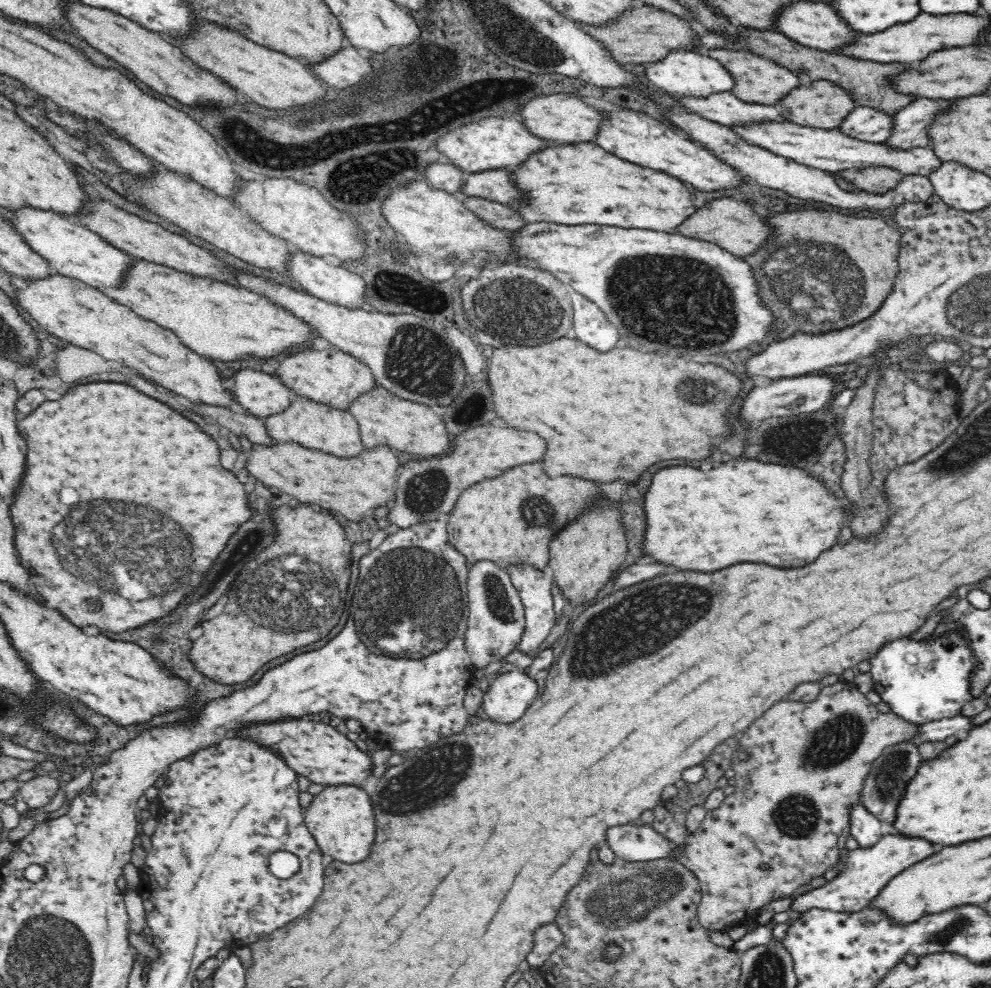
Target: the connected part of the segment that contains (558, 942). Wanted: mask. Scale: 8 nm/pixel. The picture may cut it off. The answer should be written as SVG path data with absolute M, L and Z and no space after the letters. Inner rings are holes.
M548 924L536 930L533 950L525 961L531 969L539 969L547 962L550 956L562 945L563 933L556 924Z

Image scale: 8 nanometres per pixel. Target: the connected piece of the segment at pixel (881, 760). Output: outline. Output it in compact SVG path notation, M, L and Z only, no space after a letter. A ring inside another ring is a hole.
M898 743L887 746L884 752L873 762L872 768L864 782L861 792L861 803L878 818L880 823L892 826L896 820L896 806L900 804L900 798L904 796L906 784L914 778L916 770L923 763L922 757L918 752L918 747L912 743Z

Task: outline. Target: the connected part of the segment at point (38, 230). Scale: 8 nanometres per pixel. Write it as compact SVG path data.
M26 207L20 212L3 211L10 217L11 224L32 247L32 250L51 264L54 272L82 281L95 289L104 287L118 289L125 276L130 274L135 258L112 246L99 234L92 232L78 218L64 217L54 211L44 211Z

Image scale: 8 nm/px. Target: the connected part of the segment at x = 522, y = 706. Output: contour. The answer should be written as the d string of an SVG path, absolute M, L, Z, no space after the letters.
M524 670L498 674L484 693L482 716L504 724L518 720L538 696L538 684L530 676Z

